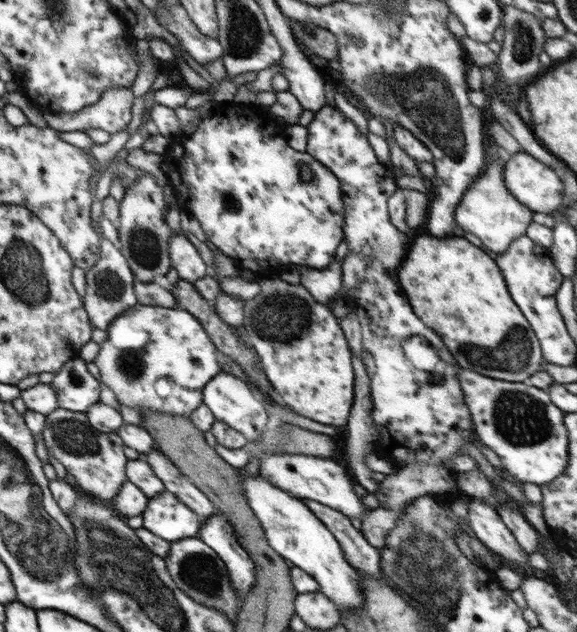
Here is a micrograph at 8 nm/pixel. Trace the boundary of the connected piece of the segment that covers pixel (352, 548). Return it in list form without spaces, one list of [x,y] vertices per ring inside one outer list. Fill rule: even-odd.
[[[302,499],[318,520],[332,532],[340,543],[345,559],[350,566],[369,576],[382,577],[379,549],[374,548],[356,529],[343,512],[324,506],[314,500]]]

